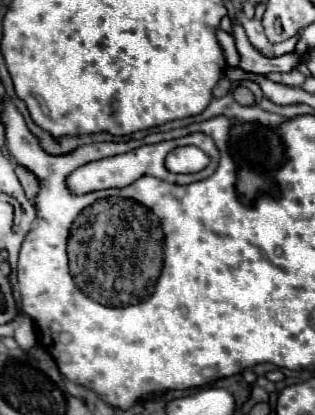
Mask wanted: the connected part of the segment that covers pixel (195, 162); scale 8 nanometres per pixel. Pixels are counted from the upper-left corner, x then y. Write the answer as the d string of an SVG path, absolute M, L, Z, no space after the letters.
M176 147L166 159L165 165L172 173L190 174L202 171L208 165L208 155L198 147Z

